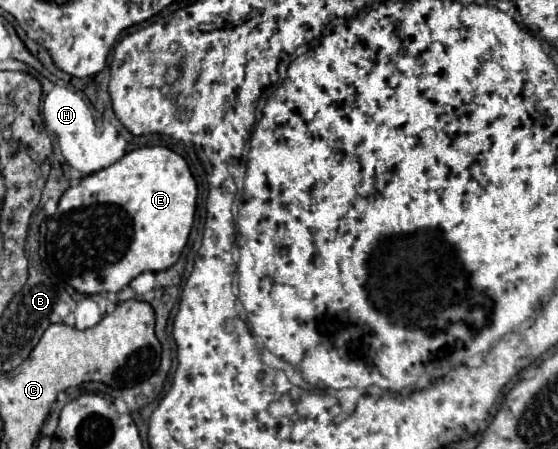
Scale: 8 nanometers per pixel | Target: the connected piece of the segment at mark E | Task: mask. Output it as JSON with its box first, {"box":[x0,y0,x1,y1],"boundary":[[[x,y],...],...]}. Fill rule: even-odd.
{"box":[46,147,198,295],"boundary":[[[140,147],[140,149],[134,149],[130,153],[126,153],[120,161],[116,161],[114,165],[106,167],[106,169],[100,169],[88,177],[84,177],[80,181],[80,185],[76,187],[70,187],[64,191],[64,195],[60,197],[60,203],[58,203],[58,209],[56,213],[48,219],[48,233],[46,233],[46,259],[48,259],[48,267],[52,269],[54,275],[58,275],[64,283],[68,283],[70,287],[74,287],[78,293],[84,293],[84,295],[98,295],[98,293],[104,293],[104,291],[112,291],[112,293],[118,293],[120,289],[124,289],[136,275],[144,273],[144,271],[152,271],[152,273],[158,273],[158,271],[164,271],[168,267],[172,267],[186,241],[188,241],[188,233],[192,229],[192,221],[194,221],[194,211],[196,211],[196,195],[198,195],[198,189],[196,189],[196,181],[186,165],[186,161],[174,153],[172,149],[168,147]]]}

